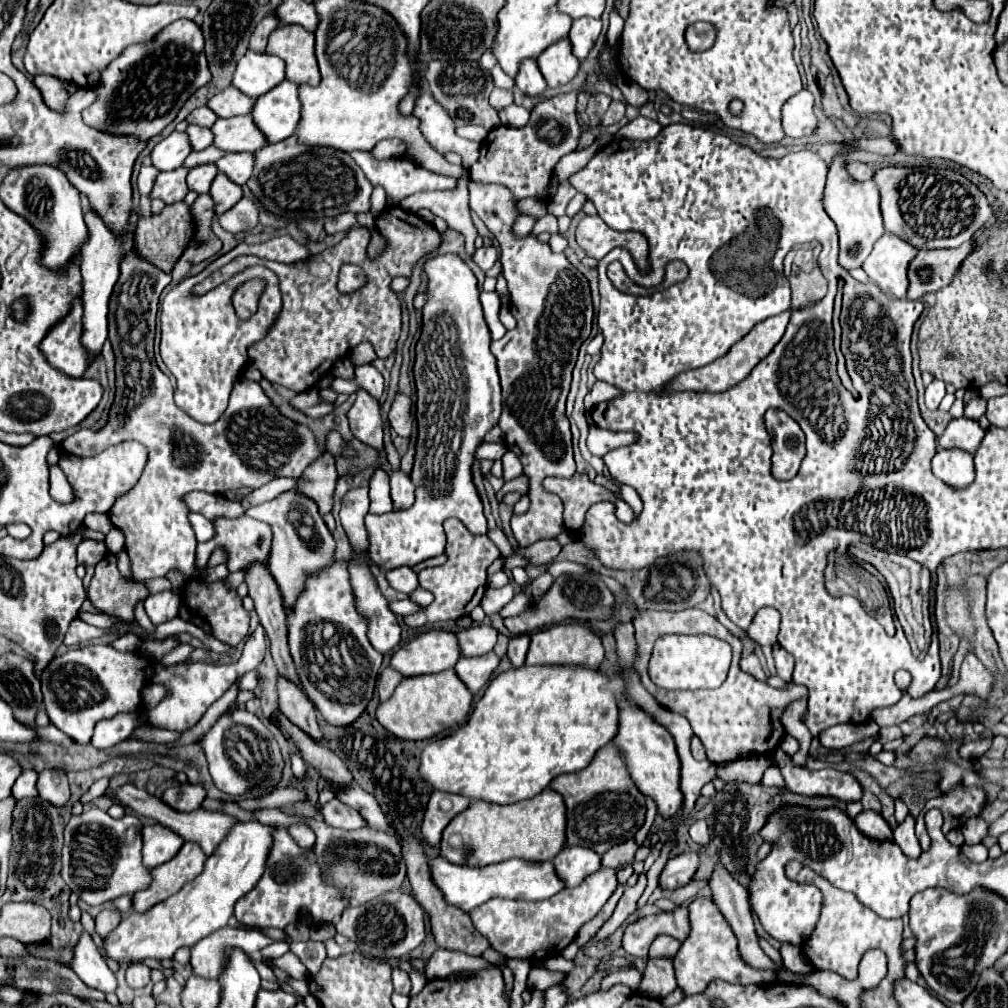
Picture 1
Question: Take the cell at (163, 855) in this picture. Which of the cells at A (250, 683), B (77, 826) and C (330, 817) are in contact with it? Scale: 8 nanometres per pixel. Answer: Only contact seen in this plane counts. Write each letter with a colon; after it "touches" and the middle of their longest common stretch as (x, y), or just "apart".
A: apart
B: touches (142, 848)
C: apart

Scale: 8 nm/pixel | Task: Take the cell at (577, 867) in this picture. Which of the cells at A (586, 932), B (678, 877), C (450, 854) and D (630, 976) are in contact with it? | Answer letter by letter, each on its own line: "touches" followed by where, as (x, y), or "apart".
A: apart
B: apart
C: touches (558, 853)
D: apart

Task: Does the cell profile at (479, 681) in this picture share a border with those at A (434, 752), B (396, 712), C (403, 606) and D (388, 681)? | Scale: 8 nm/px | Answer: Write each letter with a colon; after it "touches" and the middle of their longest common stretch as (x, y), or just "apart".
A: touches (485, 685)
B: touches (464, 683)
C: apart
D: apart

